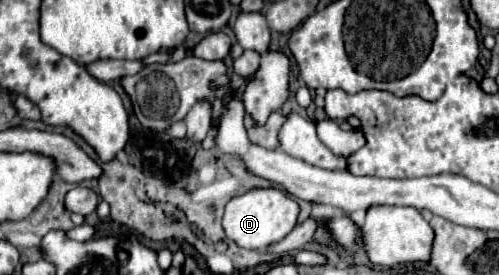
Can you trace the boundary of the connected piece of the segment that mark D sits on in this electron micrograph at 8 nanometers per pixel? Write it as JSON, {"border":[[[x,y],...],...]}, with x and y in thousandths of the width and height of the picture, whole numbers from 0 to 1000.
{"border":[[[505,684],[453,742],[449,836],[453,858],[469,873],[481,902],[533,909],[541,887],[581,851],[585,829],[593,822],[593,800],[597,800],[597,742],[589,720],[553,684]]]}

